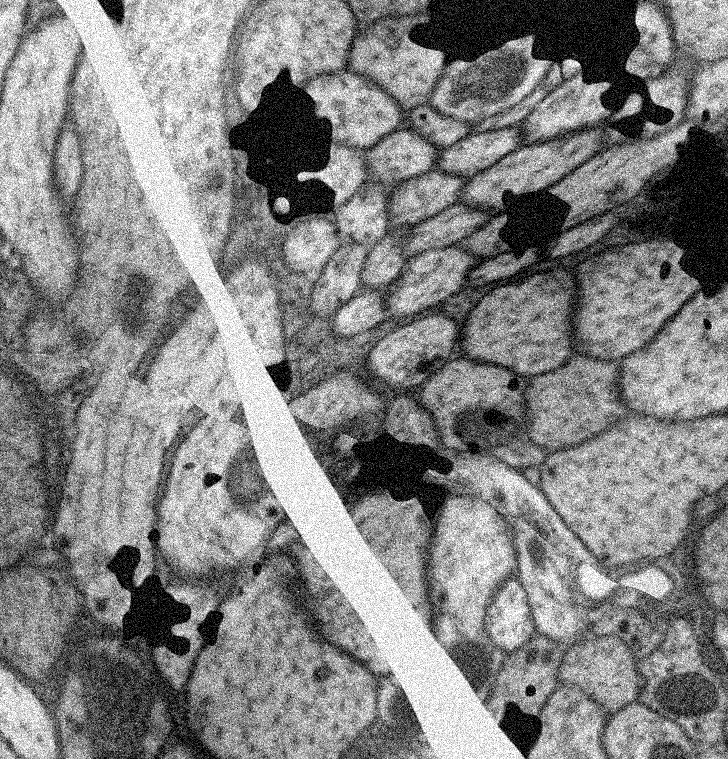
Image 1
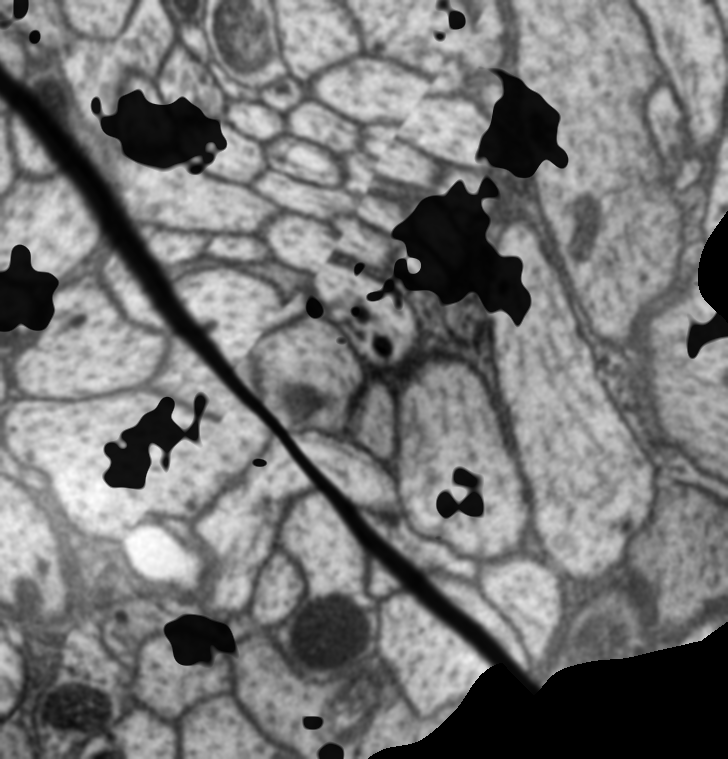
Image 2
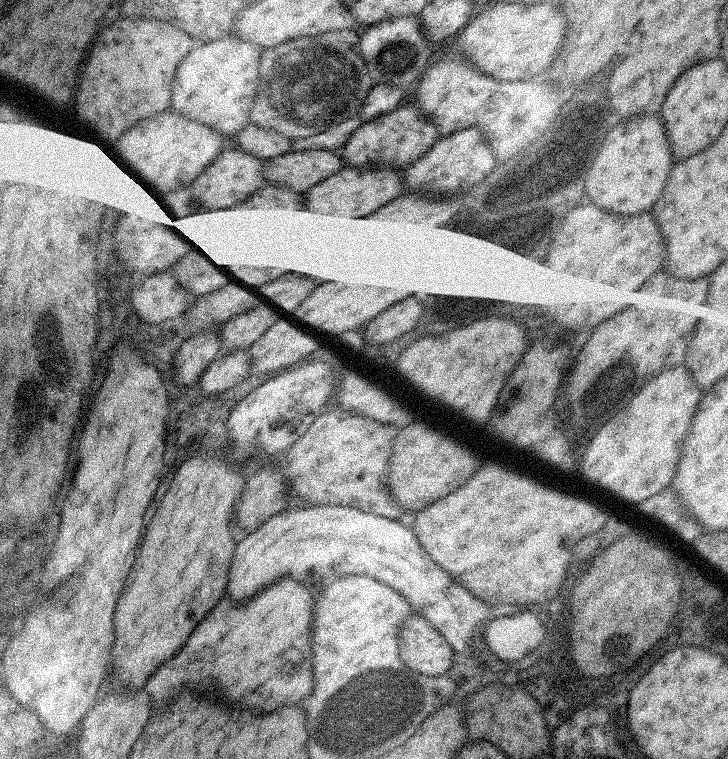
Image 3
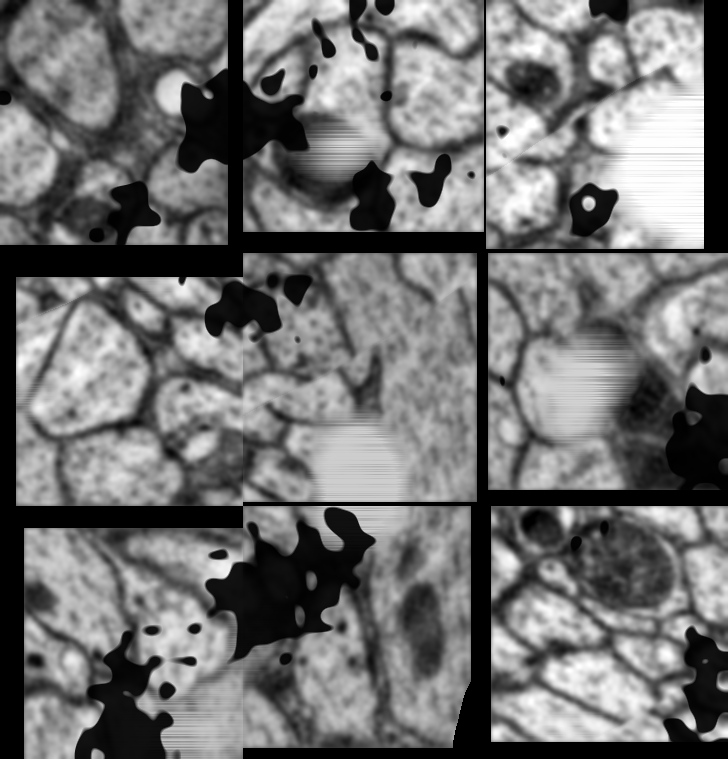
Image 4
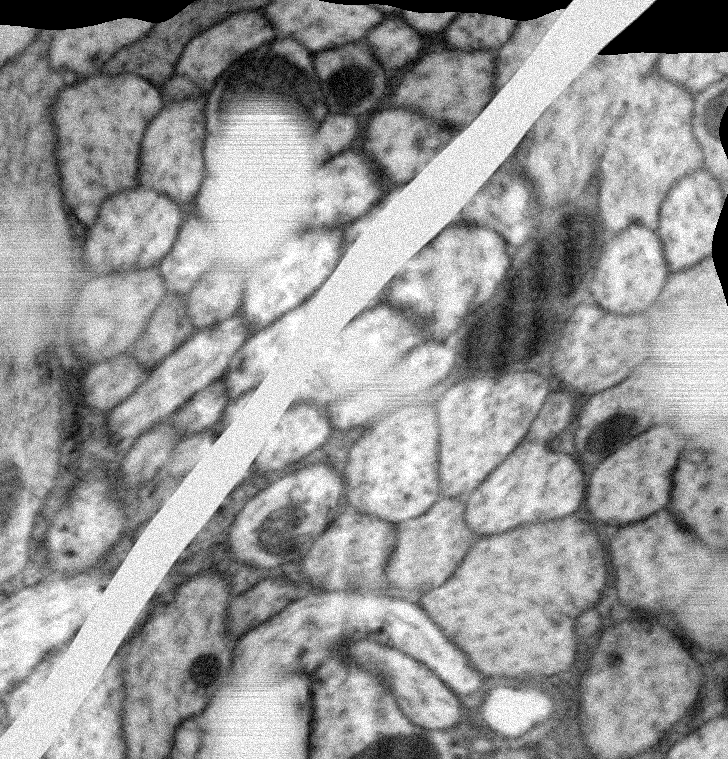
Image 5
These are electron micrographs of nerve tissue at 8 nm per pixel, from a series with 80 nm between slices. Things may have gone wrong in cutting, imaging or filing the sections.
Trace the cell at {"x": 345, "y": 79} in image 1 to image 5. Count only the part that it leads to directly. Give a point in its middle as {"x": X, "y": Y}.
{"x": 135, "y": 231}

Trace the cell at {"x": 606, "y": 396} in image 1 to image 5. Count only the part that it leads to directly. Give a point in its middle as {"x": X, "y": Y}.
{"x": 429, "y": 547}

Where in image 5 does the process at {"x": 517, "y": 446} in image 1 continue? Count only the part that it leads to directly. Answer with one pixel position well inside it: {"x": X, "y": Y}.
{"x": 349, "y": 556}

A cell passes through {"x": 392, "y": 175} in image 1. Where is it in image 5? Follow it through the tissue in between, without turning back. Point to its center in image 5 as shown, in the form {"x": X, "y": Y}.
{"x": 197, "y": 247}

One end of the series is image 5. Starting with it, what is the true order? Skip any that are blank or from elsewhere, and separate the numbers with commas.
5, 4, 3, 2, 1

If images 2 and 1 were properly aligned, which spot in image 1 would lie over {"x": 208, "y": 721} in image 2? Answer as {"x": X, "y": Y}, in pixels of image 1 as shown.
{"x": 571, "y": 714}

